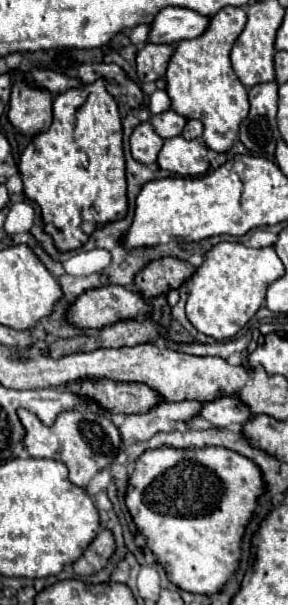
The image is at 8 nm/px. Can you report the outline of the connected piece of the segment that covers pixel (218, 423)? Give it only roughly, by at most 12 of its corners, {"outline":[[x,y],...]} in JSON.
{"outline":[[229,395],[203,405],[201,417],[215,427],[247,423],[255,415]]}

